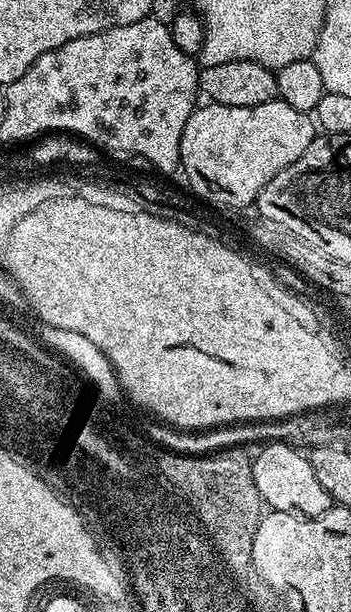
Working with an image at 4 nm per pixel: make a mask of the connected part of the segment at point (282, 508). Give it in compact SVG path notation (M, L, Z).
M268 444L260 449L259 462L250 465L250 483L257 487L263 503L277 512L295 512L302 516L317 516L333 507L330 494L318 482L314 470L310 467L307 455L290 444Z

